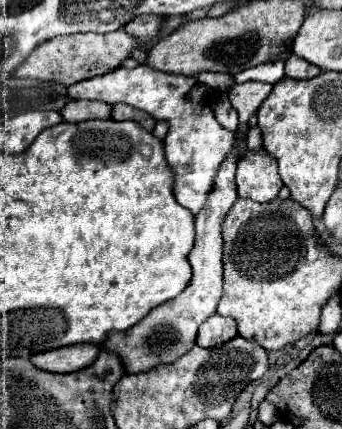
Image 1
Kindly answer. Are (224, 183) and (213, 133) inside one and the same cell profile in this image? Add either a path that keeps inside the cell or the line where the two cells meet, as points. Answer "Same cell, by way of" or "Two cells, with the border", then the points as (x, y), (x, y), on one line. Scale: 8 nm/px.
Two cells, with the border (198, 213), (202, 210), (203, 204), (206, 203), (210, 191), (212, 191), (218, 167), (222, 164), (227, 152), (230, 151), (234, 144), (235, 132)

